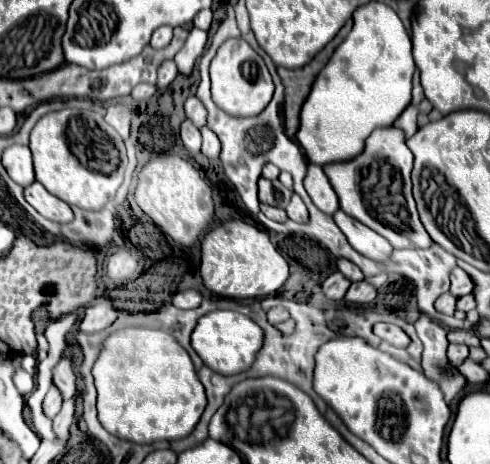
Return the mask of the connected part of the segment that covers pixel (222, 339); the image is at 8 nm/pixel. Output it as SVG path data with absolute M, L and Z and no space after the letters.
M213 310L197 322L197 328L191 336L191 346L199 354L205 366L217 374L239 374L249 370L255 362L257 350L263 346L263 330L245 314L235 310Z

